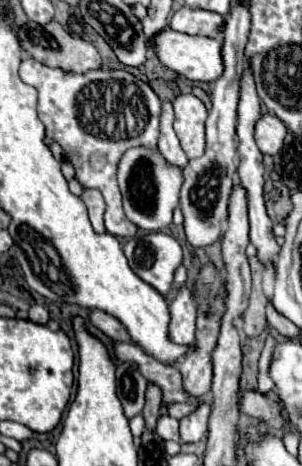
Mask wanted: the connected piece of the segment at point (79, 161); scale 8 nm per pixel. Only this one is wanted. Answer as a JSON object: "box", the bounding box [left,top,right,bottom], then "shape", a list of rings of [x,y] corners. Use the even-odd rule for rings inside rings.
{"box":[19,58,161,238],"shape":[[[25,58],[21,62],[19,76],[25,84],[37,90],[37,114],[45,126],[45,136],[63,148],[63,156],[73,164],[79,184],[85,190],[95,188],[103,194],[107,204],[107,232],[133,238],[137,226],[125,218],[121,206],[121,192],[115,184],[117,164],[133,146],[157,148],[161,114],[161,100],[157,94],[149,84],[127,70],[91,70],[89,74],[73,74],[61,68],[49,68],[35,58]],[[101,86],[105,86],[103,92]]]}

